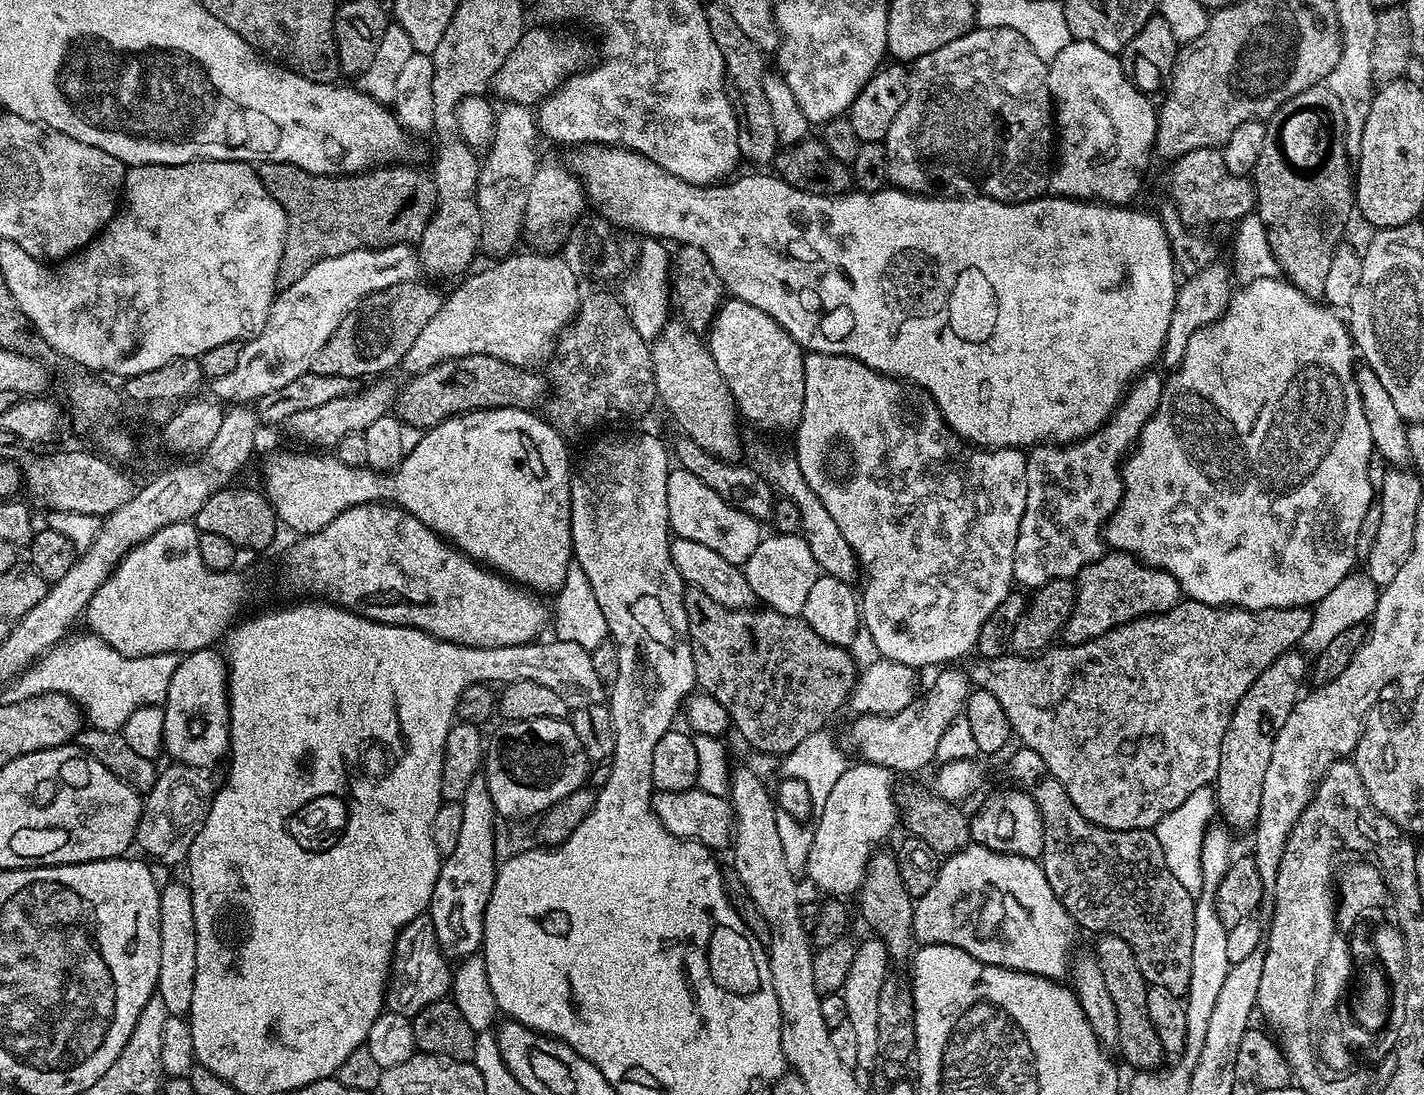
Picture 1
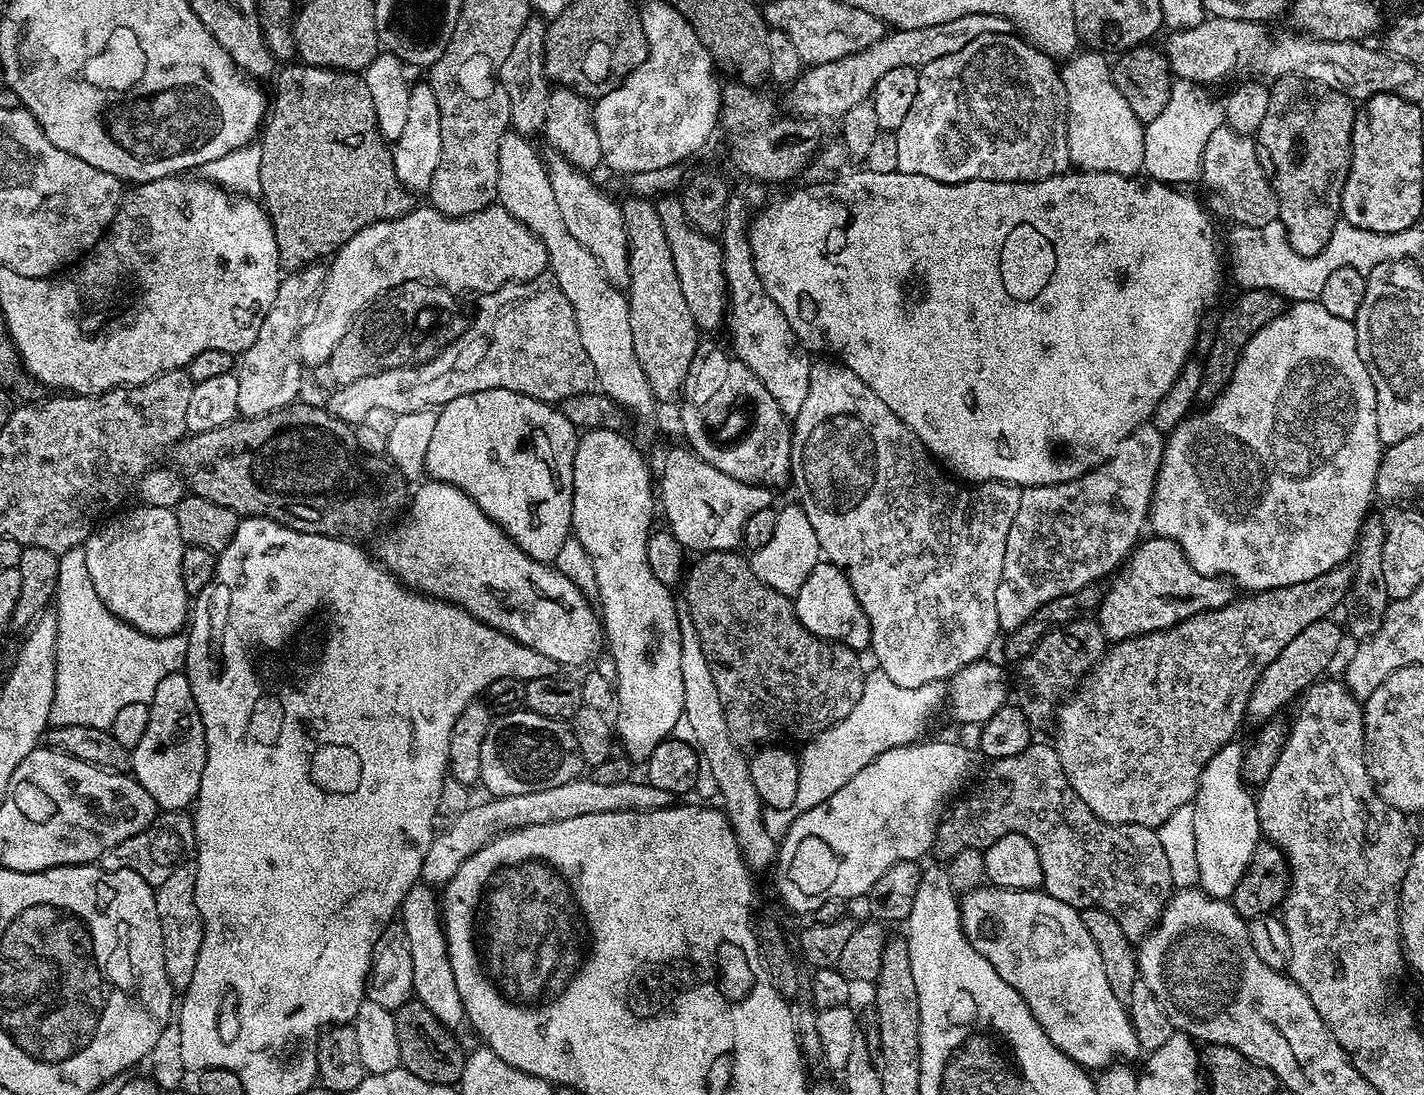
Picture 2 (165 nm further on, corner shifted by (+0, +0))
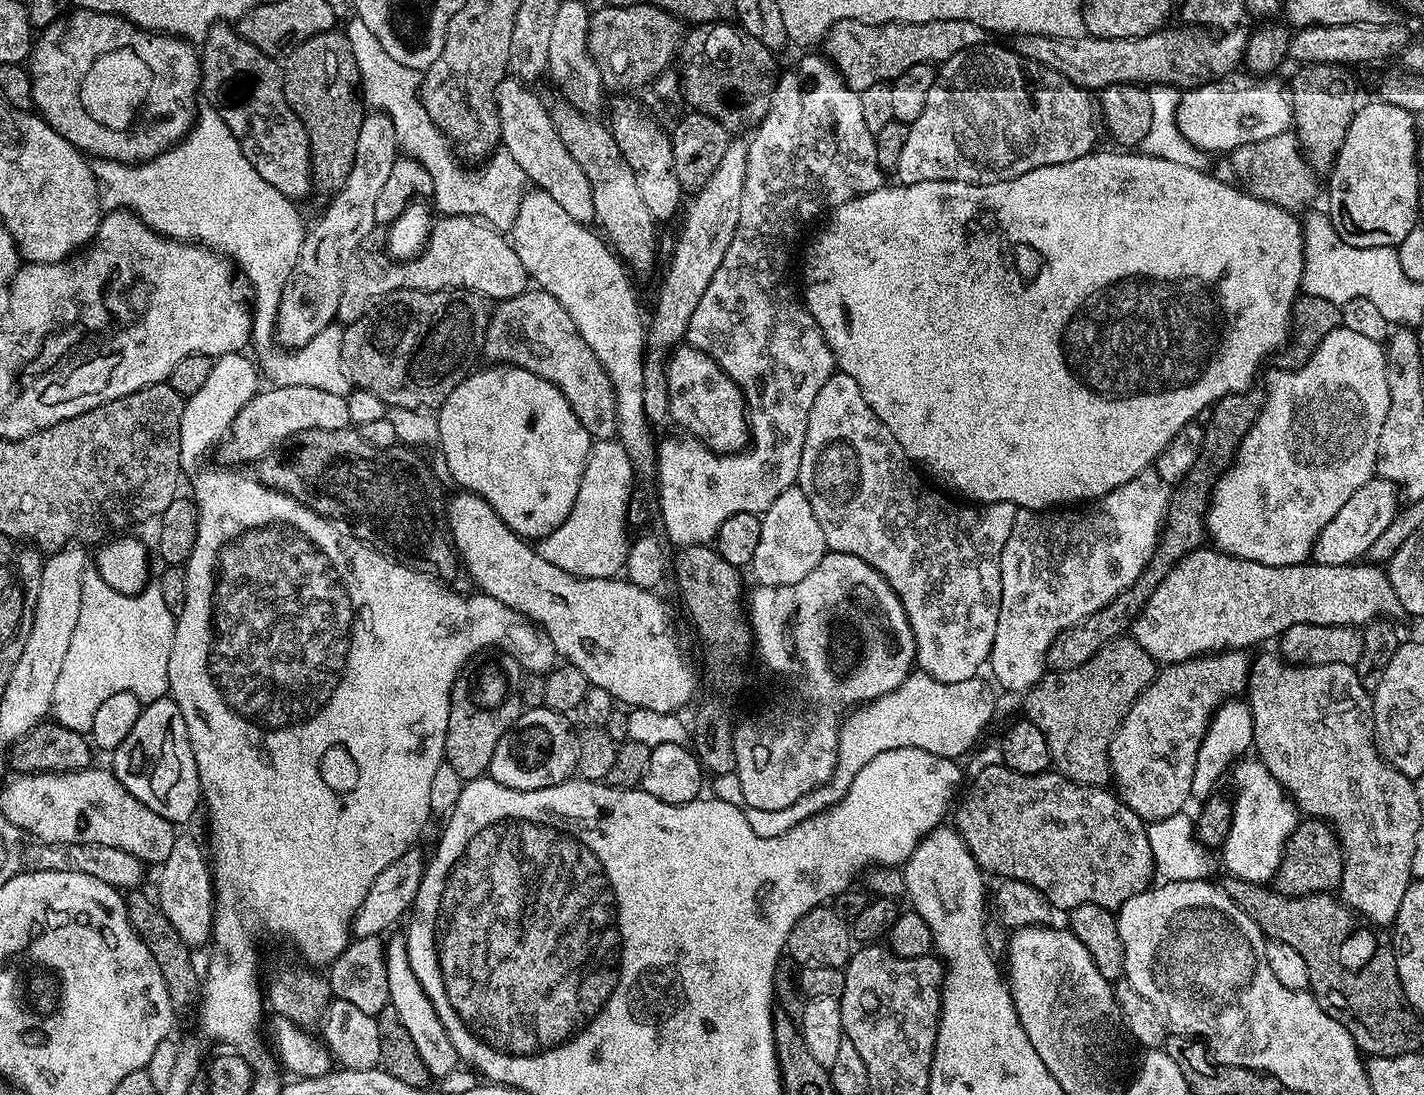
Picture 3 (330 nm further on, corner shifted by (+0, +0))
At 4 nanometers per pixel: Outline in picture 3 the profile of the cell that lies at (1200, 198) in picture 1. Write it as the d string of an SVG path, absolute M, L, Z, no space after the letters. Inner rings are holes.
M1291 131L1278 134L1274 138L1264 138L1262 142L1250 142L1231 153L1232 168L1236 171L1235 179L1259 200L1270 202L1282 210L1300 214L1316 196L1317 173L1312 171L1303 152L1300 141Z

